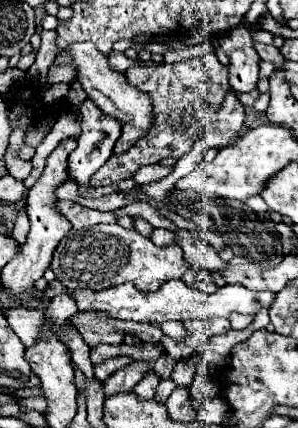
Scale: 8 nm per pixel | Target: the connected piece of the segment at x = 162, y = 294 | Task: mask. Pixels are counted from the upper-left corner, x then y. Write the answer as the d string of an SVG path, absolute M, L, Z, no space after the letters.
M54 280L48 284L48 290L42 292L38 300L50 302L54 296L64 294L64 292L76 300L76 306L80 312L94 310L94 312L106 312L106 316L114 318L114 320L158 322L158 324L166 322L166 320L190 320L190 318L210 320L214 316L230 316L232 312L256 316L258 310L270 306L274 300L272 292L254 292L254 290L248 290L238 284L228 284L228 286L218 288L214 294L204 294L198 288L186 286L182 280L170 280L170 282L162 284L162 288L158 288L156 292L150 292L150 294L138 292L134 288L134 284L118 284L118 288L106 288L102 292L72 292L72 290L66 290L60 280Z

